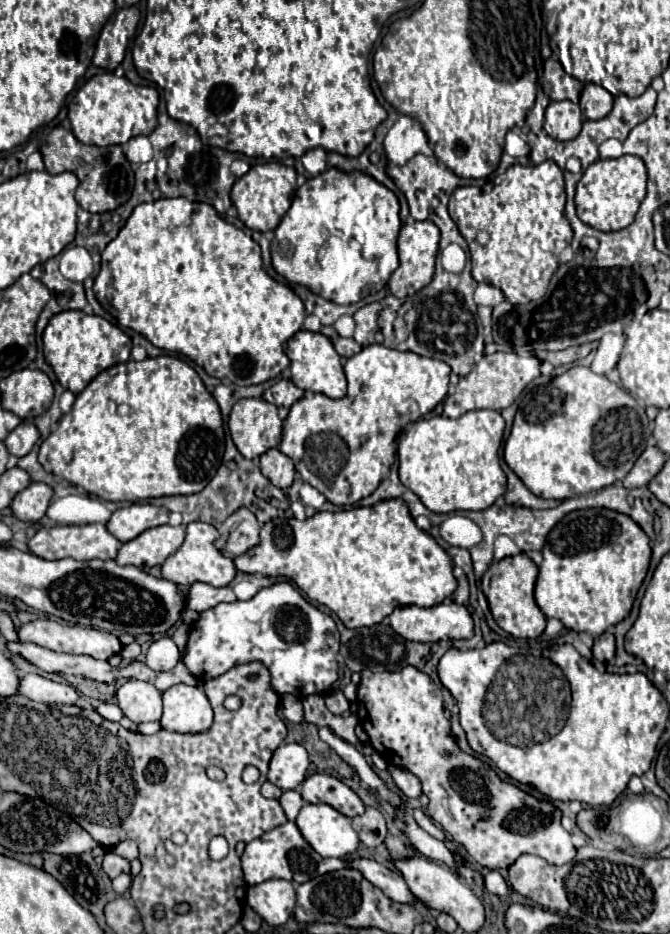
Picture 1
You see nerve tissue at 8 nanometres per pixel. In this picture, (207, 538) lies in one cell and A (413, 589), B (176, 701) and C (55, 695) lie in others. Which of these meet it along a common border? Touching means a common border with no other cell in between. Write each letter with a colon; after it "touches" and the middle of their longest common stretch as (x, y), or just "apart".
A: touches (234, 564)
B: apart
C: apart

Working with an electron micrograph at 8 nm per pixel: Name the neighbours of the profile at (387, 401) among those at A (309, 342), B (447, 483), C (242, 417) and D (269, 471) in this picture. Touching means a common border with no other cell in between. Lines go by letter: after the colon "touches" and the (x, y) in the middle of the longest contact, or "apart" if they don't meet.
A: touches (332, 397)
B: touches (402, 431)
C: touches (281, 433)
D: touches (287, 456)

